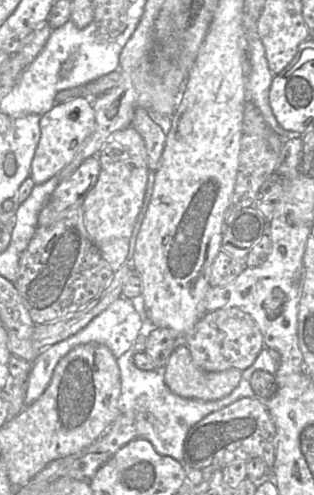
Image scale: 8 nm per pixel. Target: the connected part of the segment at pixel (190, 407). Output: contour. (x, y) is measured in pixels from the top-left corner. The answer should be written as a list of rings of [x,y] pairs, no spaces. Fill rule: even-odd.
[[[264,348],[257,356],[255,362],[242,371],[238,386],[227,396],[214,401],[182,398],[174,394],[165,384],[162,370],[140,370],[134,364],[135,352],[133,349],[126,351],[117,359],[120,371],[121,393],[119,397],[119,409],[121,413],[136,411],[136,435],[148,440],[155,450],[164,456],[182,462],[184,459],[184,440],[189,430],[210,413],[218,411],[239,399],[259,397],[254,393],[250,385],[250,379],[255,371],[266,371],[276,375],[279,363],[270,353],[269,348]]]

